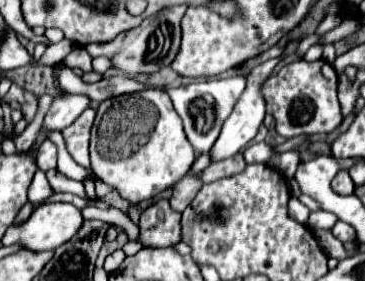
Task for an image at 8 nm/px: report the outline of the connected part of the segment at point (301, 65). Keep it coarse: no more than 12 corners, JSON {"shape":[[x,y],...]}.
{"shape":[[295,61],[261,95],[281,137],[341,123],[337,73]]}

